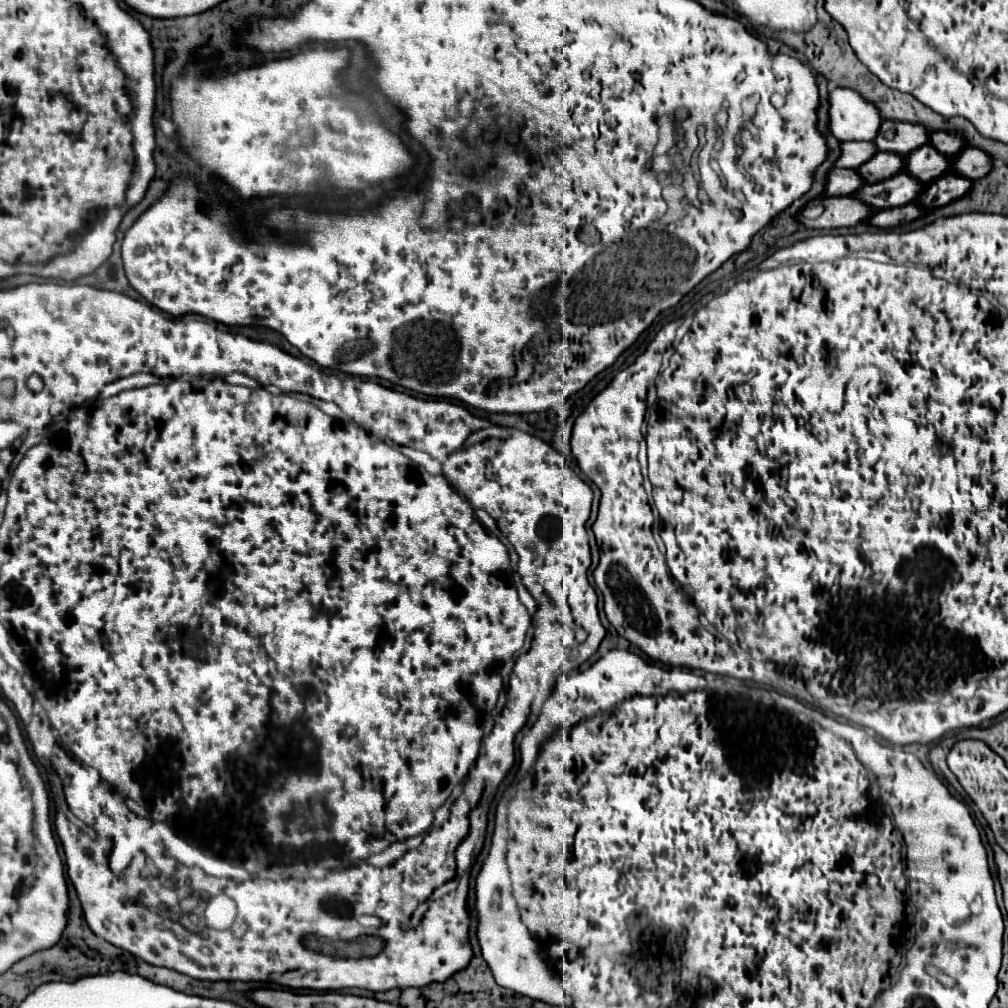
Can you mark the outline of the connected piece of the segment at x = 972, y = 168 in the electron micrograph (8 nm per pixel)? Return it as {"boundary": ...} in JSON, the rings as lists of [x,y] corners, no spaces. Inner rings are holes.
{"boundary":[[[963,148],[957,156],[953,156],[951,160],[951,172],[965,176],[969,180],[977,180],[981,176],[985,176],[985,172],[989,172],[991,168],[991,160],[985,156],[985,152],[977,150],[977,148]]]}

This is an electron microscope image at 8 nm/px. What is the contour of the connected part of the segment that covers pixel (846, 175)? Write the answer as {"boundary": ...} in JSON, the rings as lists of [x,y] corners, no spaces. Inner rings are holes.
{"boundary":[[[833,168],[827,174],[827,182],[825,182],[825,196],[847,196],[853,194],[853,190],[857,190],[859,186],[863,186],[865,182],[859,178],[859,174],[855,170],[841,170],[841,168]]]}

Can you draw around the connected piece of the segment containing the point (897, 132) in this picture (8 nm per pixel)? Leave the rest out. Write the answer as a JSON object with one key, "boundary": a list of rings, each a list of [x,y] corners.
{"boundary":[[[885,120],[873,144],[877,146],[879,152],[897,152],[899,156],[905,156],[913,148],[923,146],[925,140],[929,140],[929,132],[919,124]]]}

